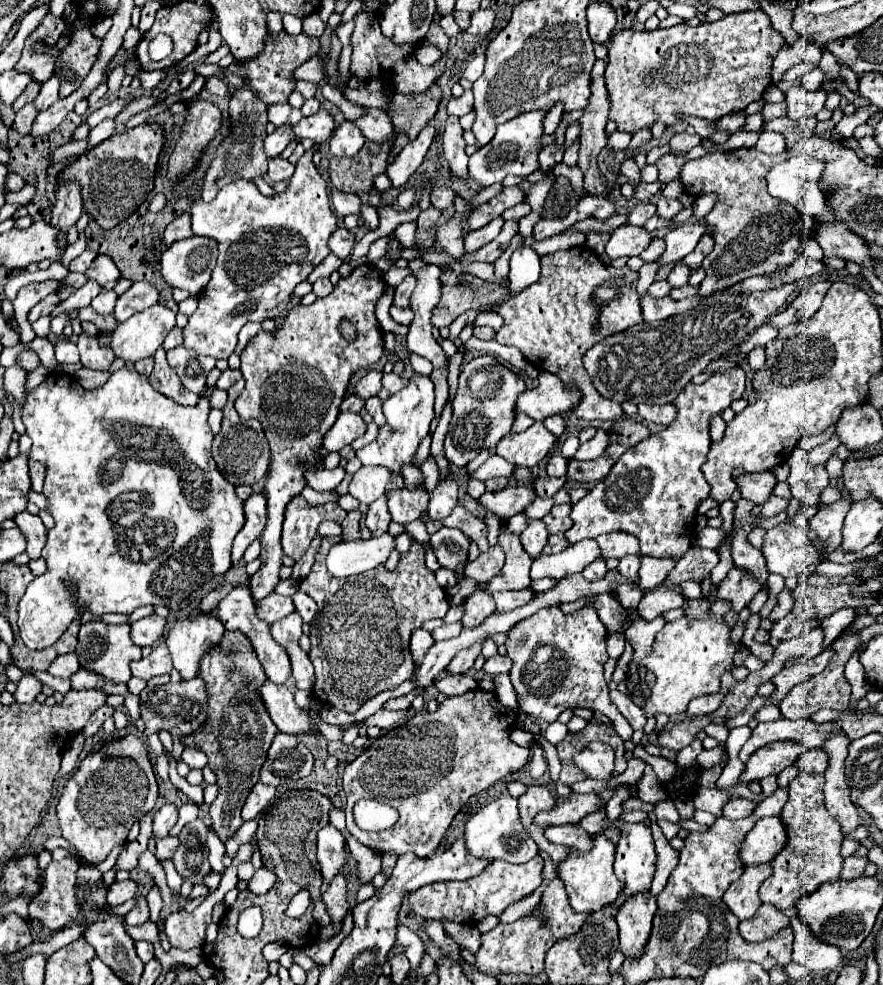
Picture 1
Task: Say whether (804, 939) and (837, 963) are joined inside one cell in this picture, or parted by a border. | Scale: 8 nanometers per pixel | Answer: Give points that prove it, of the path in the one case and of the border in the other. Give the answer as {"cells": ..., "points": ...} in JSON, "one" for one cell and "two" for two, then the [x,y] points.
{"cells":"one","points":[[819,952]]}

